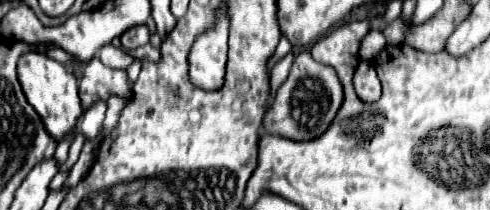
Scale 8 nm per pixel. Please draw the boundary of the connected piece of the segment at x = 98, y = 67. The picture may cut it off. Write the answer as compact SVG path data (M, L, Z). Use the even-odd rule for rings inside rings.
M93 56L87 62L87 68L83 70L83 78L79 82L79 96L81 104L87 110L95 100L107 100L109 94L119 94L129 98L131 86L127 80L127 74L117 68L105 66L97 56Z

